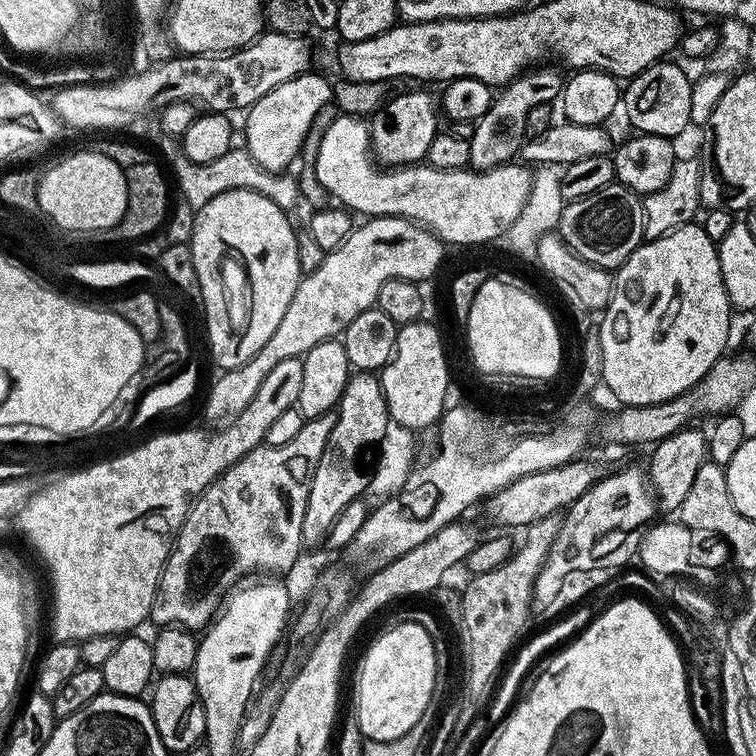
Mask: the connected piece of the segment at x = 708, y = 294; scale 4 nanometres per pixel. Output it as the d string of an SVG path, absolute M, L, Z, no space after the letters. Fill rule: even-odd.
M693 222L684 224L681 228L675 228L668 232L662 238L649 240L634 250L625 264L620 265L614 272L614 283L612 286L612 297L608 307L602 313L604 321L598 324L600 329L600 345L602 346L602 377L603 387L609 388L624 406L635 406L638 404L661 404L694 386L704 377L714 366L714 362L725 355L729 347L727 342L727 332L730 330L730 324L734 320L734 309L728 303L726 286L722 282L722 270L720 269L720 254L717 241L712 240L706 234L706 230L699 223Z

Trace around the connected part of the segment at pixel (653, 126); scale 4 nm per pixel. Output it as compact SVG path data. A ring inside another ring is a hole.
M657 62L631 77L622 92L630 122L637 133L646 136L676 138L679 132L690 128L690 100L693 81L686 76L676 62Z

